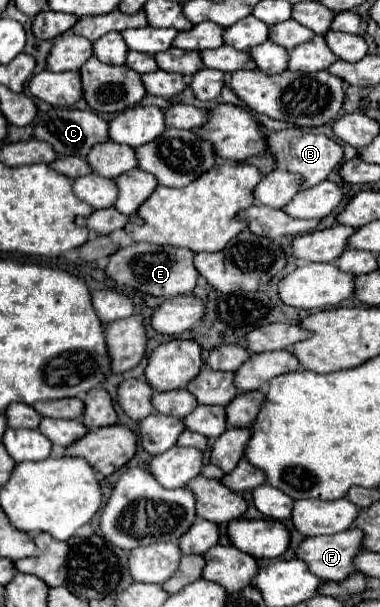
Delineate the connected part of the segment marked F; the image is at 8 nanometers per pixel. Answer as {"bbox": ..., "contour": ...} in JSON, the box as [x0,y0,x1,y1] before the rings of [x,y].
{"bbox":[296,528,362,582],"contour":[[[348,528],[340,534],[304,538],[296,550],[296,558],[302,560],[312,574],[330,582],[342,582],[354,572],[354,556],[360,552],[362,530]]]}

